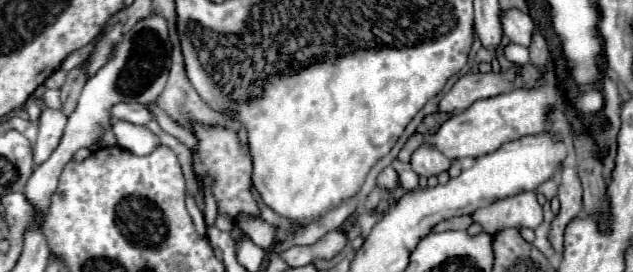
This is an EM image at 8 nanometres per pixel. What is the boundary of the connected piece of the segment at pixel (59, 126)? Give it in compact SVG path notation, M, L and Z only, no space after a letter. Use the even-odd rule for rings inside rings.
M45 107L41 111L41 119L39 119L39 135L37 135L37 143L33 149L33 161L35 165L41 165L59 145L59 139L63 135L67 117L61 111L49 109Z

